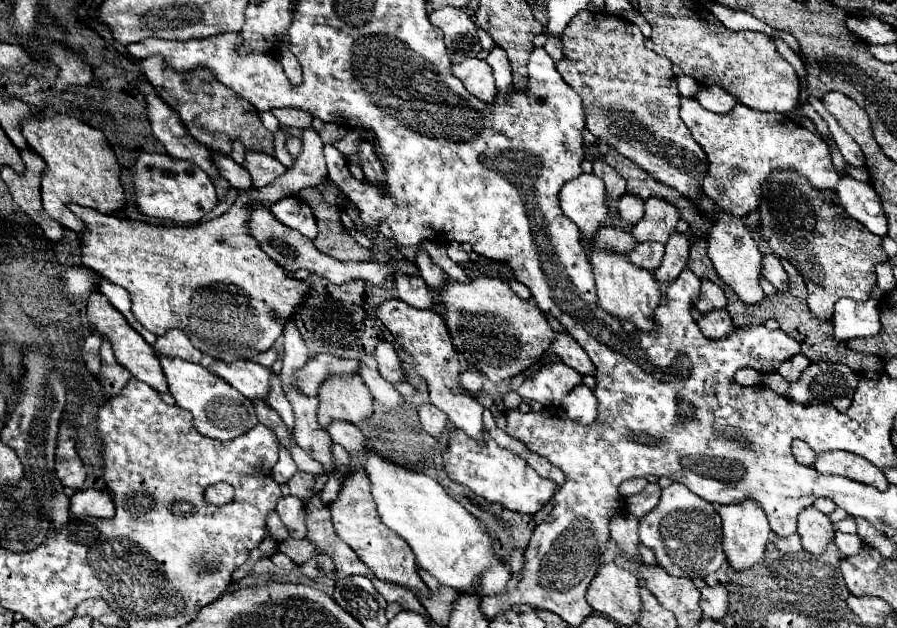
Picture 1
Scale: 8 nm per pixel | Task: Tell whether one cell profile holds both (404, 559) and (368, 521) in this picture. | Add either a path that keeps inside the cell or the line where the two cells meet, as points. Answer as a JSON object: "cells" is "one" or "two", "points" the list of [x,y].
{"cells":"one","points":[[388,549],[361,531]]}

